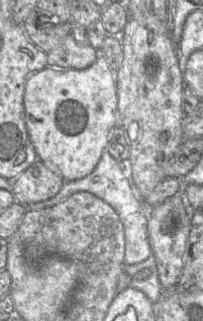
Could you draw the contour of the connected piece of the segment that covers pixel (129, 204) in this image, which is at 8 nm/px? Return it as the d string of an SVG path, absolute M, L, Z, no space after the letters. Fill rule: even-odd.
M105 150L95 167L95 169L86 177L65 181L61 190L53 198L26 206L28 210L41 209L57 205L76 192L86 191L94 194L108 203L118 214L124 228L125 253L124 263L134 265L145 261L153 254L148 236L149 208L137 194L131 179L124 169L123 164L114 159L111 154Z

